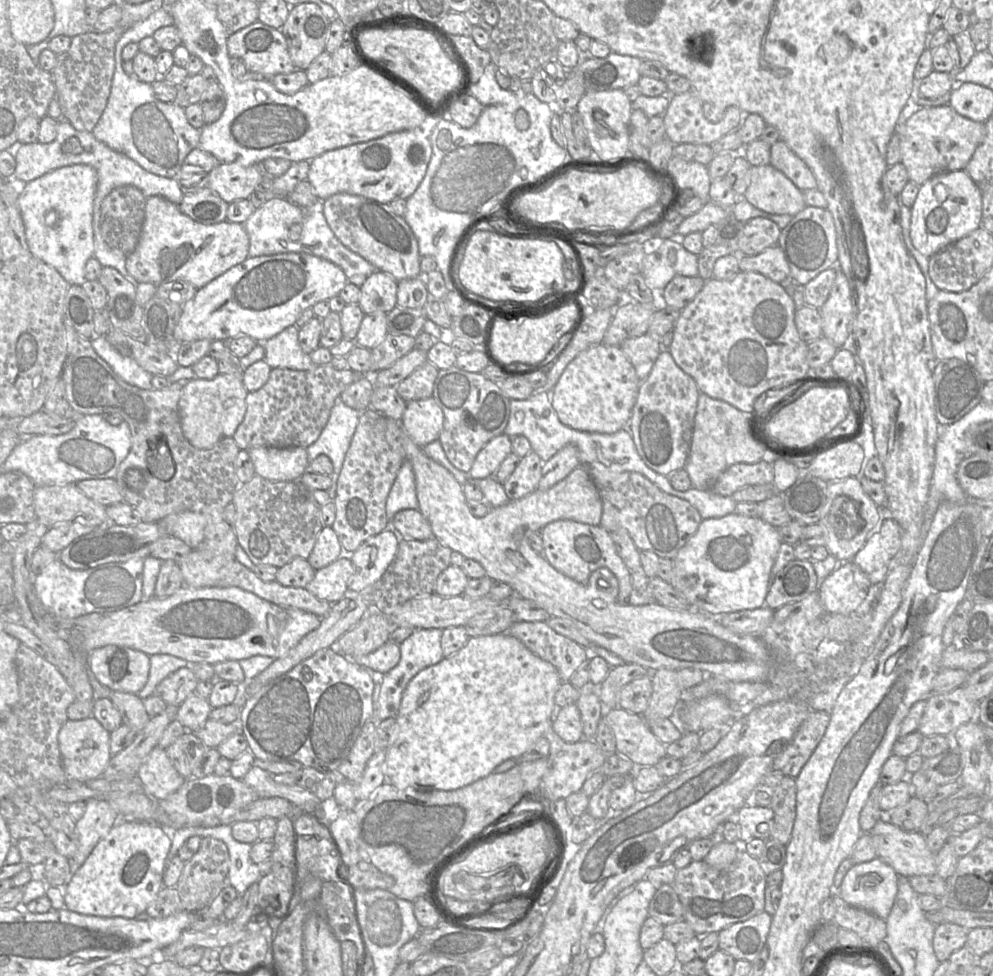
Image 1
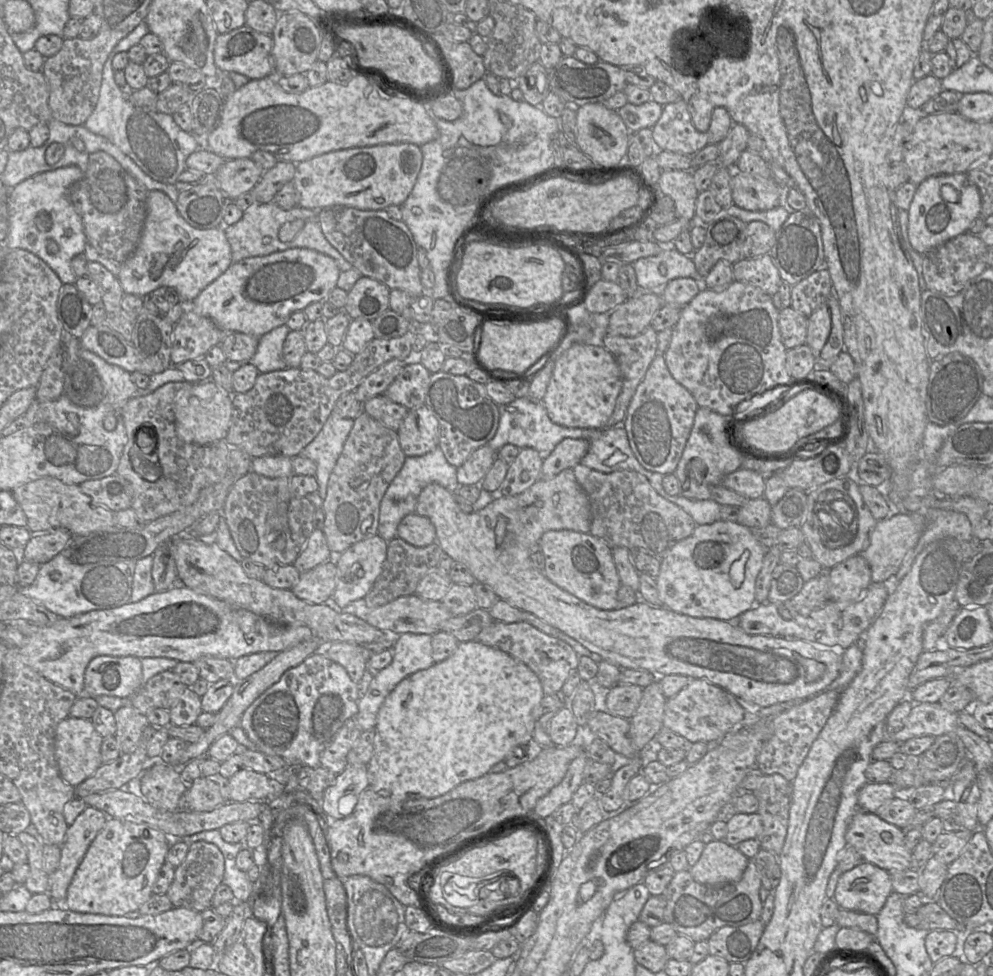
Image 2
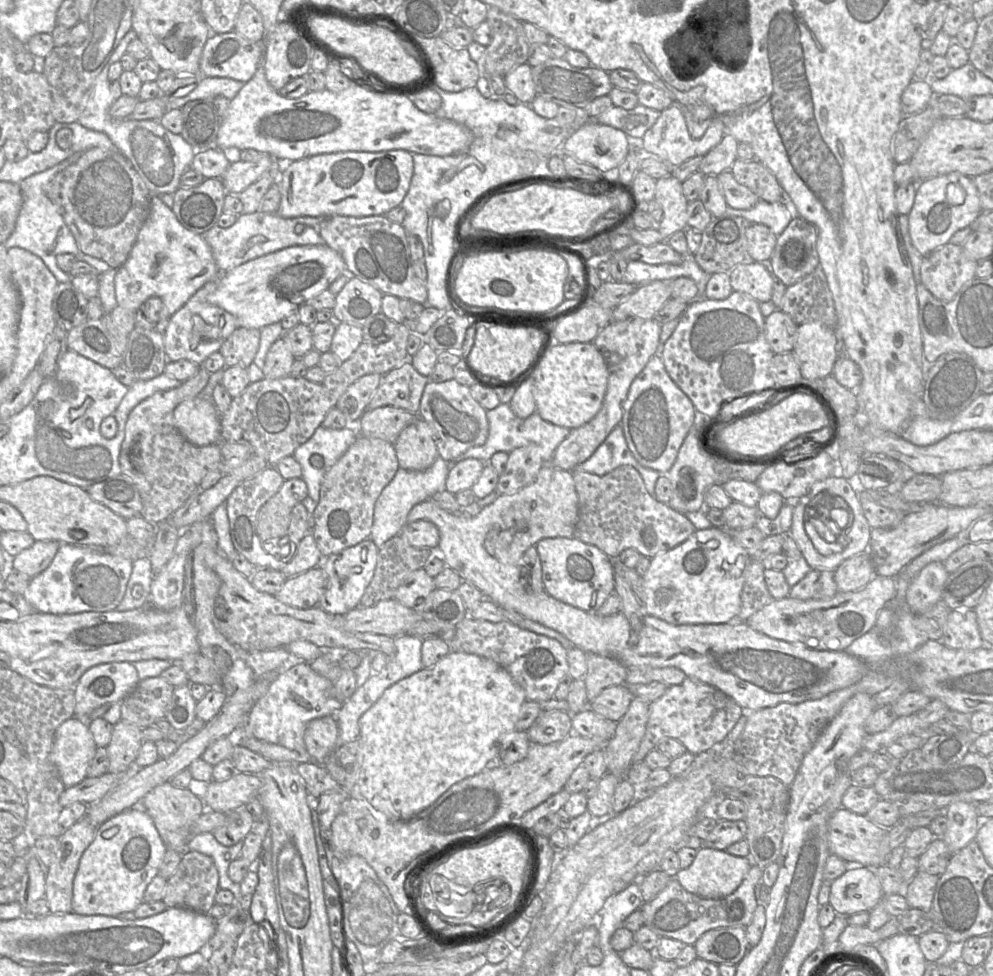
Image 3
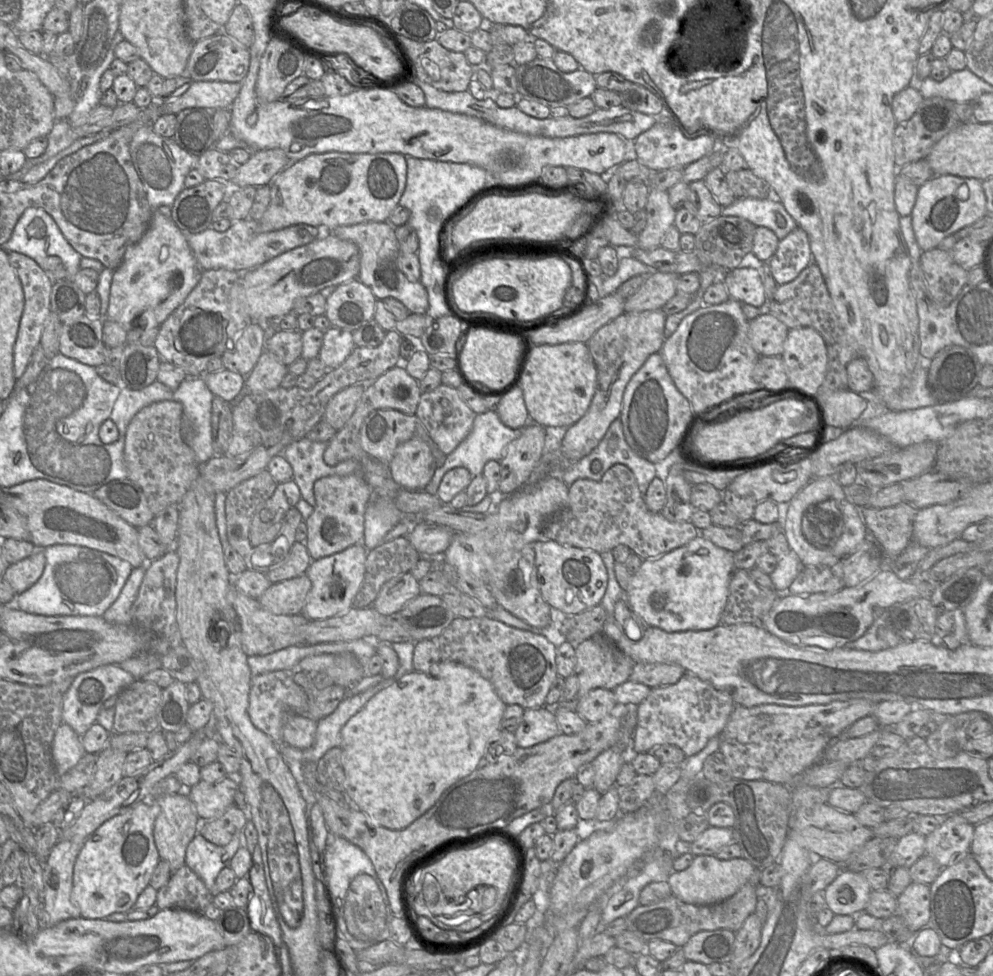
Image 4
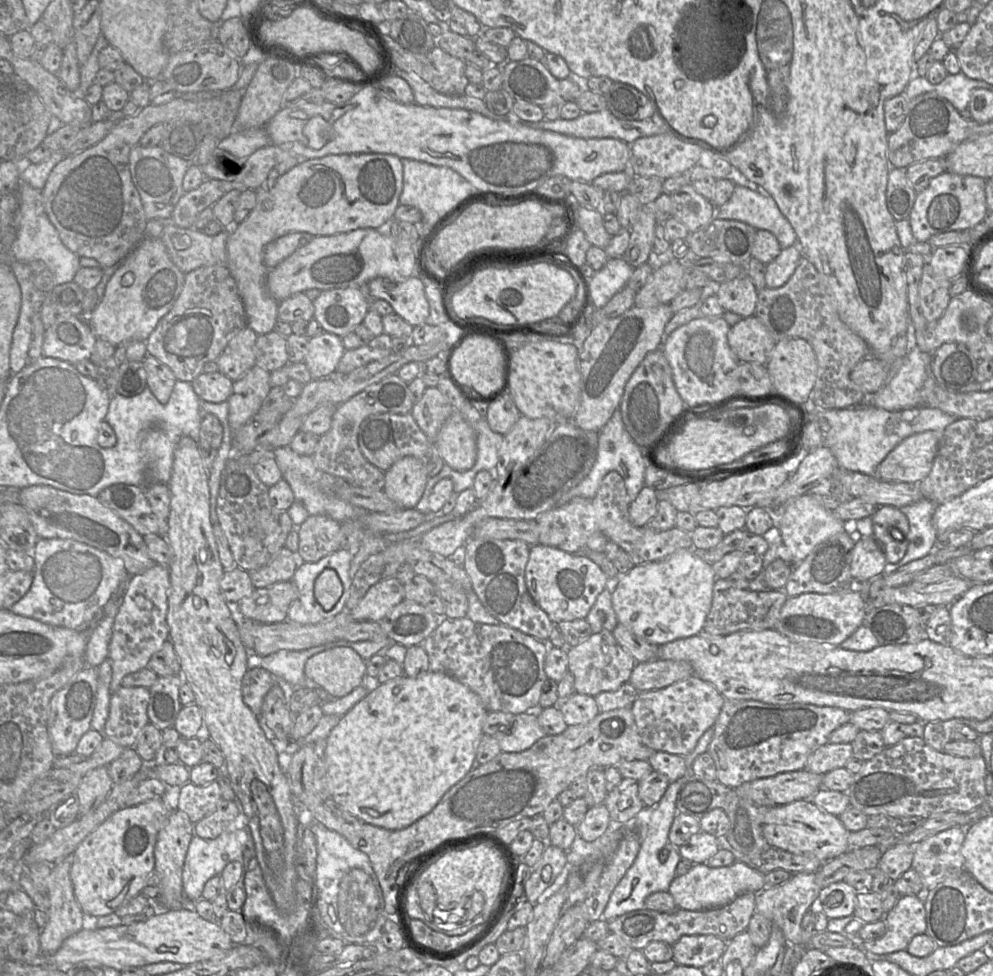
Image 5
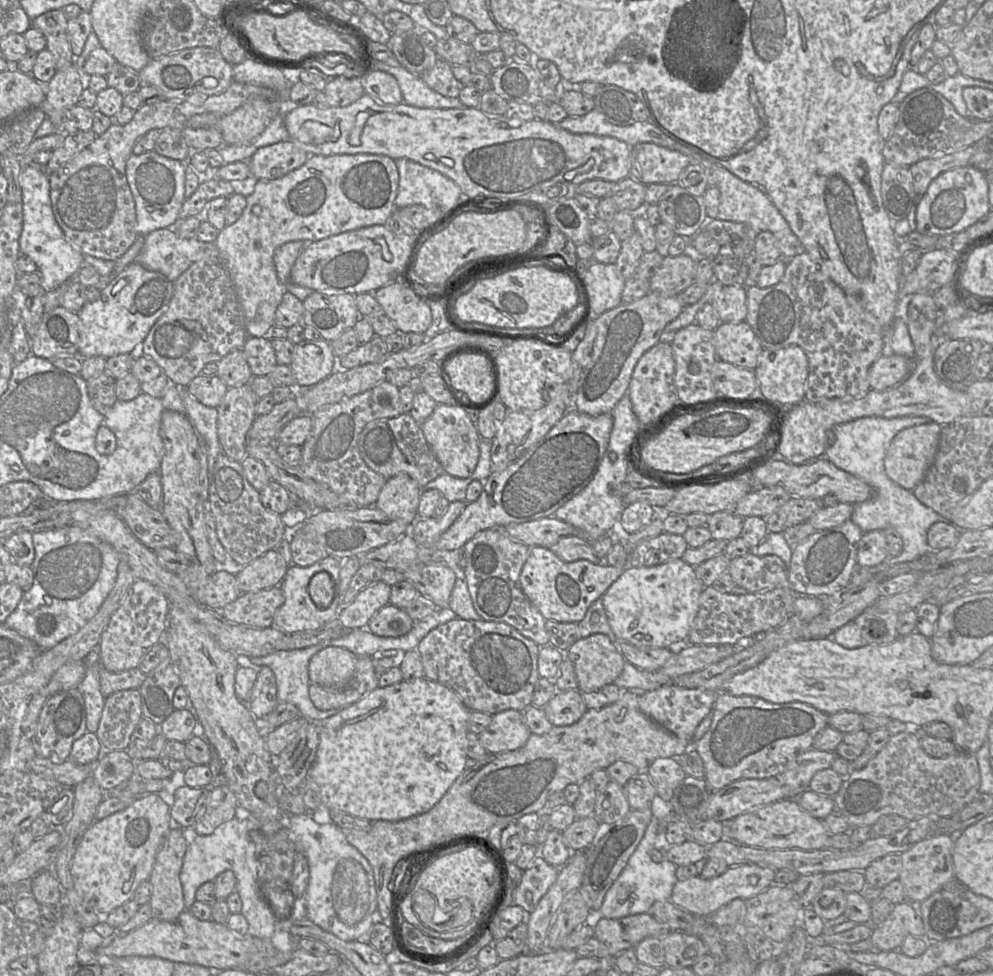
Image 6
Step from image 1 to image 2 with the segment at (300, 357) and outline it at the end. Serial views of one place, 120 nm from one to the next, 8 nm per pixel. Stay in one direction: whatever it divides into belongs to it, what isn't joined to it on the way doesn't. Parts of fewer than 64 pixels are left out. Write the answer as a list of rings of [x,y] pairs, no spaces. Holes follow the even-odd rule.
[[[284,324],[262,335],[257,351],[249,363],[261,374],[287,368],[283,359],[283,344],[289,332],[290,329]]]

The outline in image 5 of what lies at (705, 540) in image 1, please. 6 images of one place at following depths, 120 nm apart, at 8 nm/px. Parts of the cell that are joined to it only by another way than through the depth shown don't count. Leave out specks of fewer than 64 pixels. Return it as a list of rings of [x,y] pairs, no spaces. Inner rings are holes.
[[[679,549],[652,562],[635,565],[626,574],[615,579],[611,601],[618,623],[626,626],[636,636],[654,645],[686,638],[703,631],[704,622],[711,608],[716,575],[712,565],[704,561],[695,549]]]

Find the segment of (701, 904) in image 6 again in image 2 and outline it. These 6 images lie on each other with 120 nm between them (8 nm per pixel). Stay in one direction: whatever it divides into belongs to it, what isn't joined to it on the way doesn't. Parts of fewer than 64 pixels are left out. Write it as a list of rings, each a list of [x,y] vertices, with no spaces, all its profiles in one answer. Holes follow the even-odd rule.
[[[713,840],[705,844],[698,862],[689,868],[697,882],[721,887],[738,882],[749,859],[736,846],[721,840]]]

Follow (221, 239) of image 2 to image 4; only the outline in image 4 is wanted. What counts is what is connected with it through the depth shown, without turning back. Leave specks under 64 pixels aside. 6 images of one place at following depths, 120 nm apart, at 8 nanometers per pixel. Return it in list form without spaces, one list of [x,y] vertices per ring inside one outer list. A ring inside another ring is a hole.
[[[154,211],[150,226],[142,238],[126,250],[121,264],[114,270],[105,319],[117,322],[128,333],[132,328],[137,327],[137,323],[146,327],[147,323],[144,324],[143,320],[140,320],[140,316],[145,311],[152,310],[158,325],[161,325],[184,302],[199,282],[202,272],[203,269],[194,257],[185,234],[177,227],[172,218],[167,218],[159,211]]]

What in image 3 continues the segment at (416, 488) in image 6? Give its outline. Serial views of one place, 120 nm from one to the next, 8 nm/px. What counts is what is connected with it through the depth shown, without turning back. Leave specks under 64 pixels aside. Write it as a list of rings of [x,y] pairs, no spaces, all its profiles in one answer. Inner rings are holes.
[[[418,417],[394,443],[399,467],[410,471],[429,468],[439,456],[430,425]]]

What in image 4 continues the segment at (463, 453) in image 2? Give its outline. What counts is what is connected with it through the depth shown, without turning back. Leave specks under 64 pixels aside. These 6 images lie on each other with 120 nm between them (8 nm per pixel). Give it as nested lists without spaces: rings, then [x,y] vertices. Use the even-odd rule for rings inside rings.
[[[441,384],[421,395],[415,415],[438,448],[448,455],[470,434],[477,414],[464,402],[457,388]]]

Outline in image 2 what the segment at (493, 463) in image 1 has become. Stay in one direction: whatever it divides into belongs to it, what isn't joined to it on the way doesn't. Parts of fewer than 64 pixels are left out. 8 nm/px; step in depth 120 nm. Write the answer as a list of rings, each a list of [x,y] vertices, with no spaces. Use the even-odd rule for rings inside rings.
[[[488,445],[476,449],[468,459],[457,468],[459,485],[480,485],[497,458],[497,451]]]

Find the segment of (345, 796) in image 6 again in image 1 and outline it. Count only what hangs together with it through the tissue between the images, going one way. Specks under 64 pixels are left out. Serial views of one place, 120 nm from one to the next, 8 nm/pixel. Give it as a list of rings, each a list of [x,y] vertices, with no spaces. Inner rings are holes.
[[[493,634],[470,637],[467,643],[454,655],[442,659],[439,663],[419,671],[407,684],[396,715],[396,738],[386,749],[384,764],[384,783],[398,789],[411,787],[420,791],[455,790],[485,778],[496,766],[508,759],[515,759],[528,751],[534,743],[544,736],[549,725],[552,725],[557,710],[554,696],[562,681],[556,668],[549,662],[533,654],[520,640],[507,634]]]

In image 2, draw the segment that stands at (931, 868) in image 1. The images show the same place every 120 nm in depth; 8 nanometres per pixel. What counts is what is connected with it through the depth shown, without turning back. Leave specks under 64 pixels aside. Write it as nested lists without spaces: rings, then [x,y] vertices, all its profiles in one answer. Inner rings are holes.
[[[858,809],[849,823],[845,839],[847,846],[853,847],[864,862],[874,864],[886,871],[912,868],[912,851],[905,845],[905,831],[886,822],[876,813]]]

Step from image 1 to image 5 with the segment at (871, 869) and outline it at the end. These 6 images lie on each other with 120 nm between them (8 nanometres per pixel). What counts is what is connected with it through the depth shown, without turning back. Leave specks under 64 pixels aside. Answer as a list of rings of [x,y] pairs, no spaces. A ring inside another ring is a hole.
[[[843,880],[832,883],[821,889],[817,907],[820,907],[829,919],[852,916],[857,893]]]

